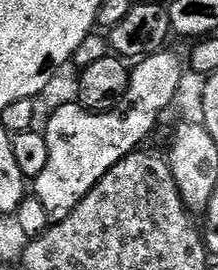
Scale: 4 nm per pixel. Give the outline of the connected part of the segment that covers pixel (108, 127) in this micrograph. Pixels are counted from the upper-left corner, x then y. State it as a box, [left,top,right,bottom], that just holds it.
[32,48,183,222]

